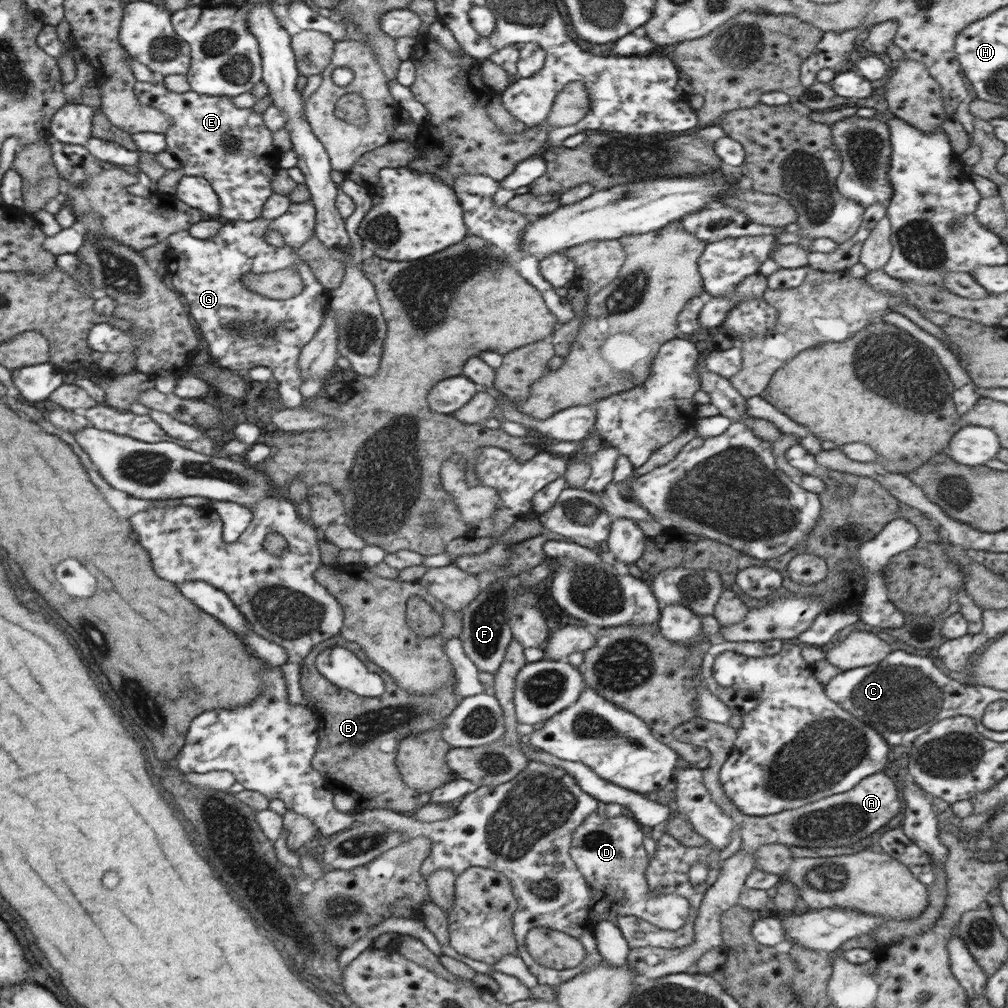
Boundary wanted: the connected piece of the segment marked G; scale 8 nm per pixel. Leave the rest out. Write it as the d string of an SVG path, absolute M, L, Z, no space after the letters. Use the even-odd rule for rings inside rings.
M309 200L291 203L288 212L274 219L260 217L248 222L224 221L220 231L208 240L198 240L190 235L189 230L180 230L168 238L169 250L163 259L172 288L182 296L192 320L198 323L202 340L208 343L207 347L214 362L218 362L223 368L242 373L248 372L254 366L270 368L274 380L279 384L277 396L288 408L300 406L302 397L299 389L303 386L304 379L298 369L298 356L304 345L318 332L330 304L330 292L320 284L312 267L298 256L300 248L315 234L315 218L315 206ZM270 229L282 233L284 247L274 247L263 242L263 233ZM288 267L296 267L302 277L303 289L296 297L284 300L268 299L244 286L244 274L262 274Z

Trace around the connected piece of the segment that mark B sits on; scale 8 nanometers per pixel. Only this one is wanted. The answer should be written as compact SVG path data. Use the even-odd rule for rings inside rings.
M340 634L314 646L305 659L300 674L302 695L308 700L307 706L318 722L317 735L320 740L311 764L322 774L326 786L334 792L347 792L355 796L357 812L363 812L367 808L382 808L405 814L416 811L419 791L403 782L402 774L395 764L397 748L400 741L412 733L442 726L443 721L462 700L454 694L456 675L441 686L436 695L412 695L399 687L386 670L371 662L358 644L346 640ZM336 646L350 650L370 671L377 673L384 681L385 693L377 697L358 696L324 678L316 668L317 657L324 650Z

